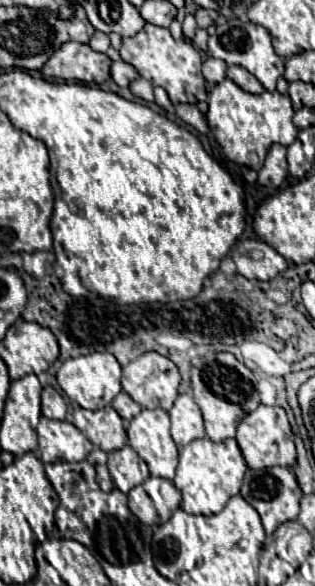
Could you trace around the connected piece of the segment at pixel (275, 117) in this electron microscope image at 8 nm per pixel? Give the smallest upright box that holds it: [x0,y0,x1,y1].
[207,79,299,171]

